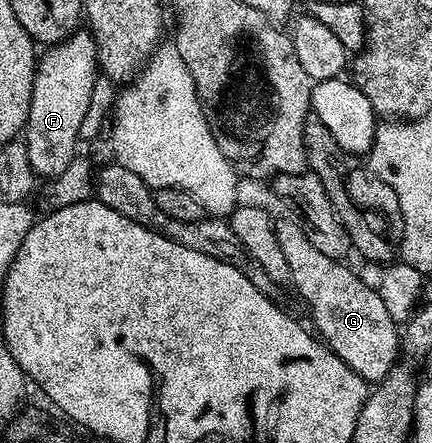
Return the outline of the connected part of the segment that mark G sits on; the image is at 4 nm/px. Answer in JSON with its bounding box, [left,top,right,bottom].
[275,221,401,384]

